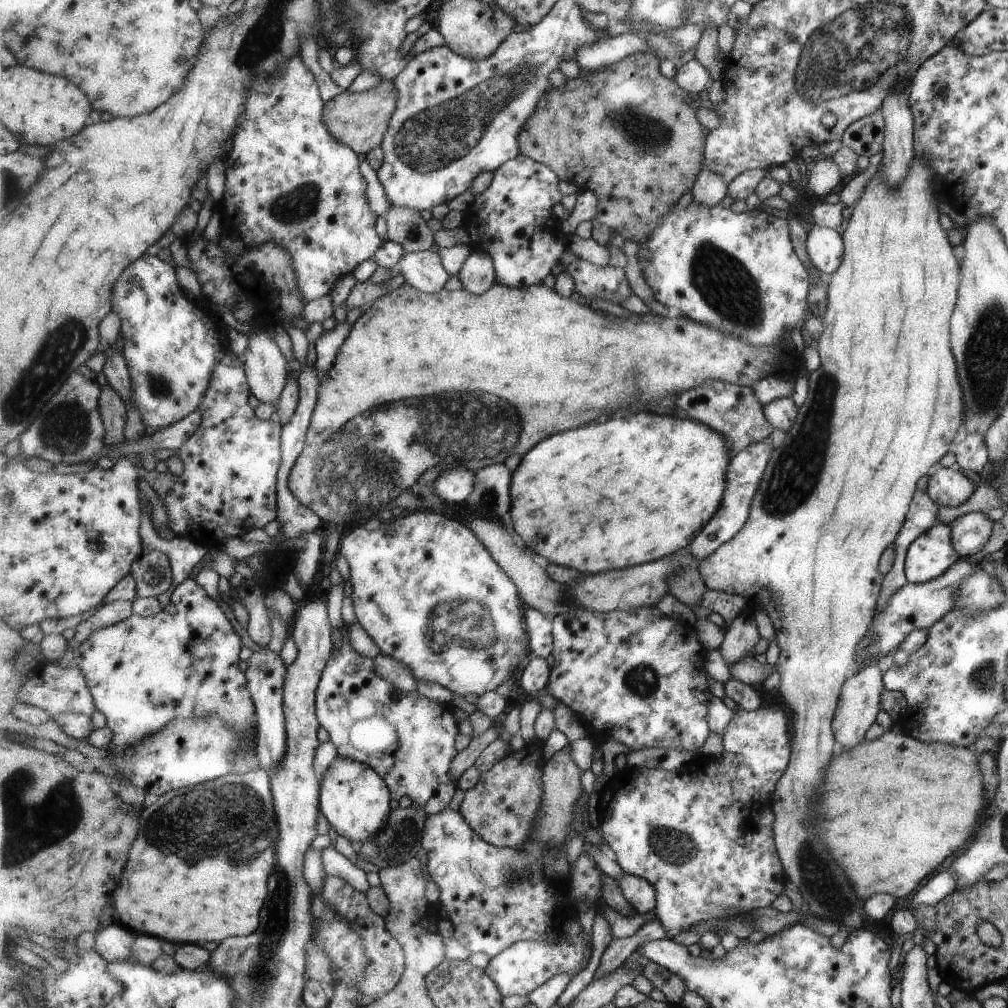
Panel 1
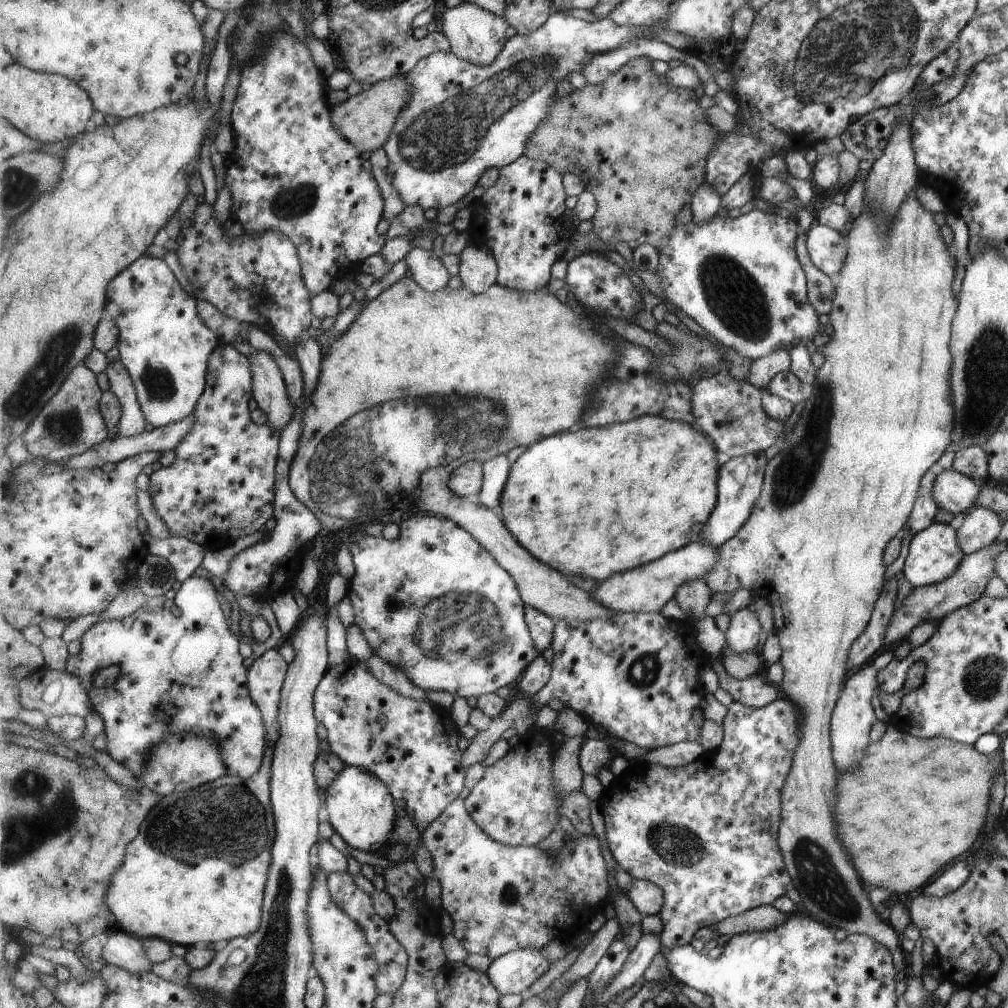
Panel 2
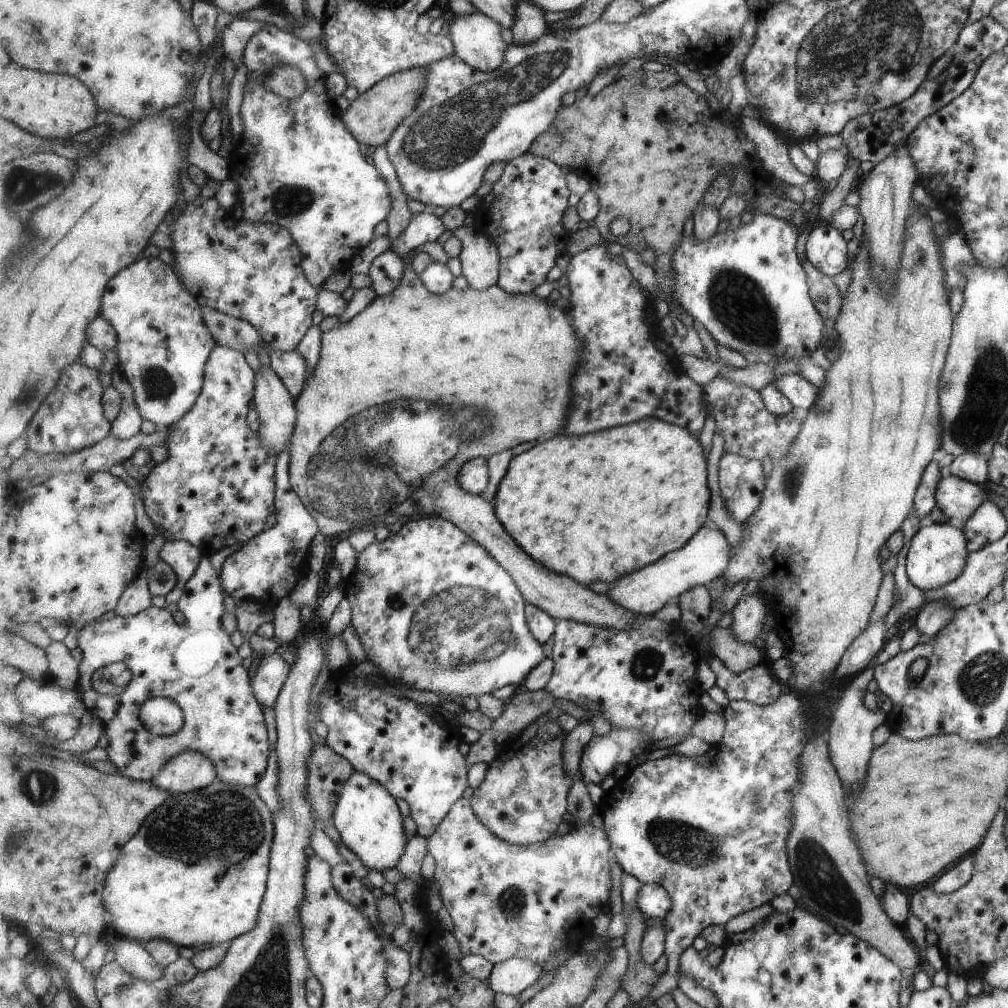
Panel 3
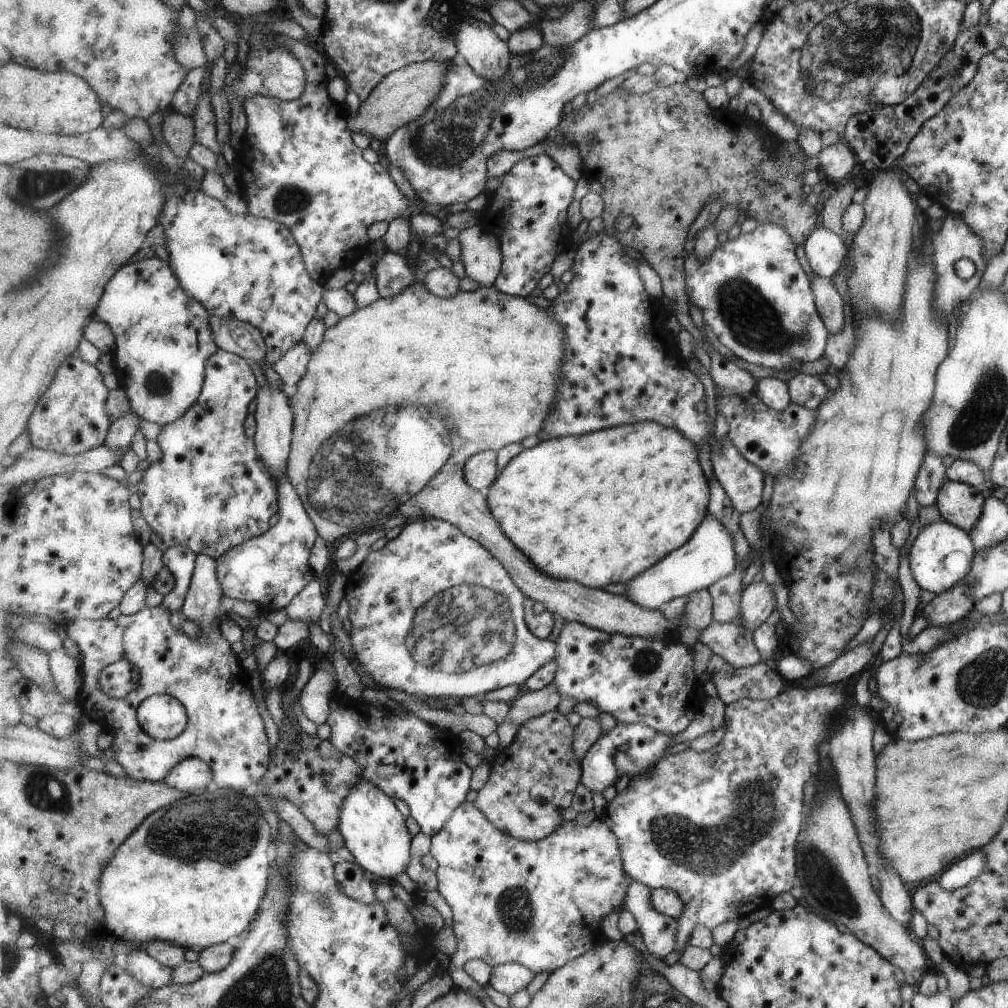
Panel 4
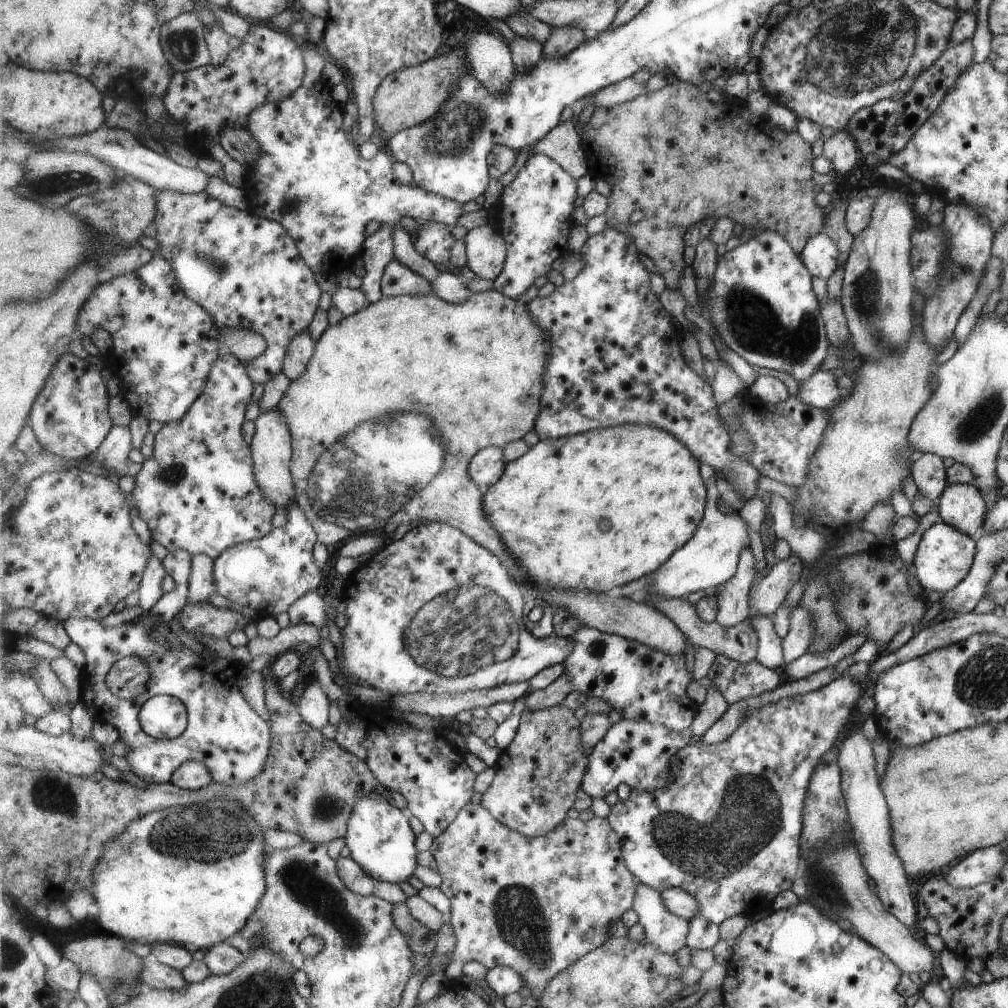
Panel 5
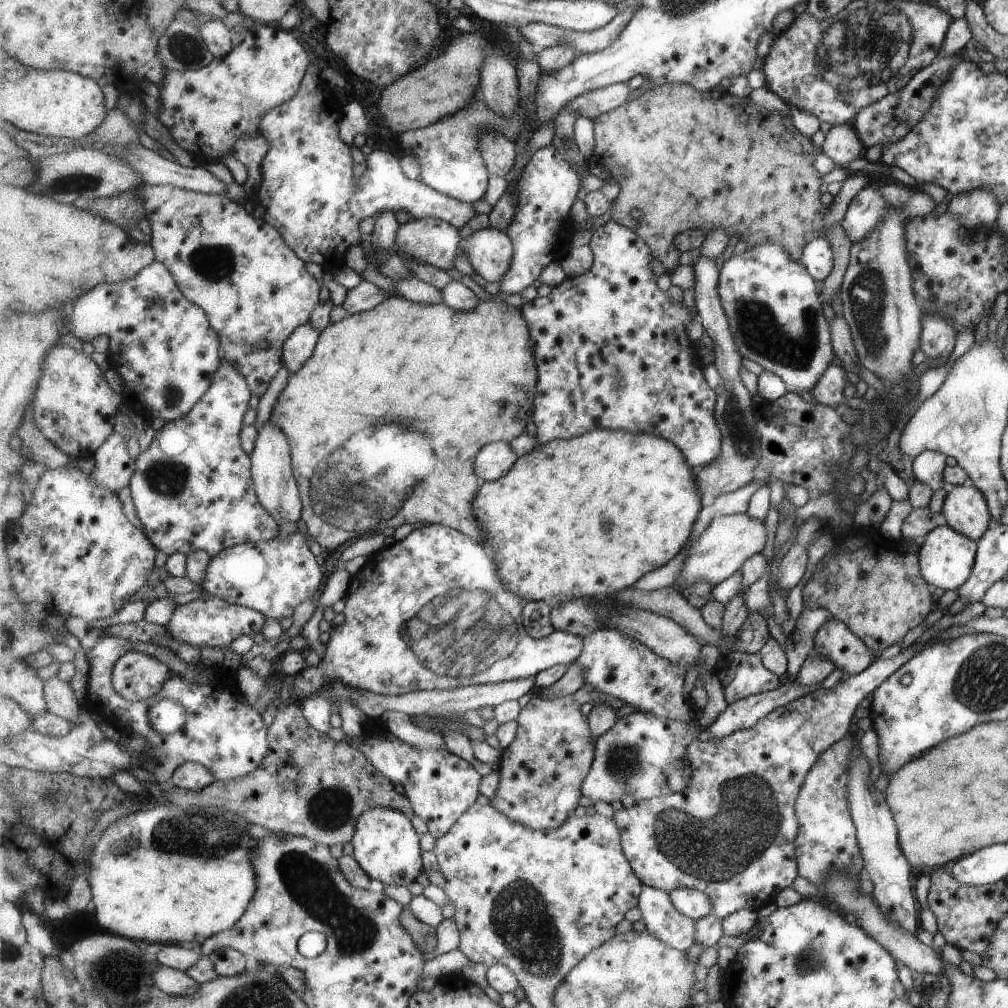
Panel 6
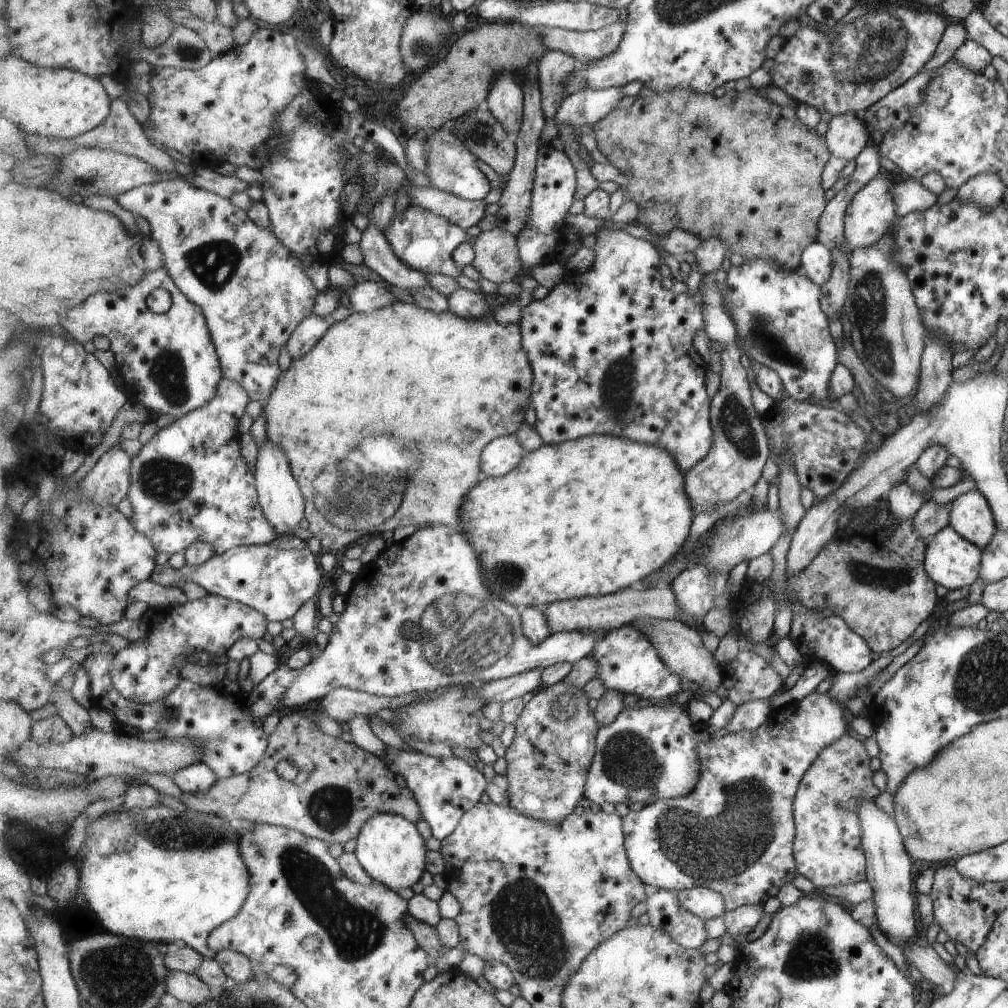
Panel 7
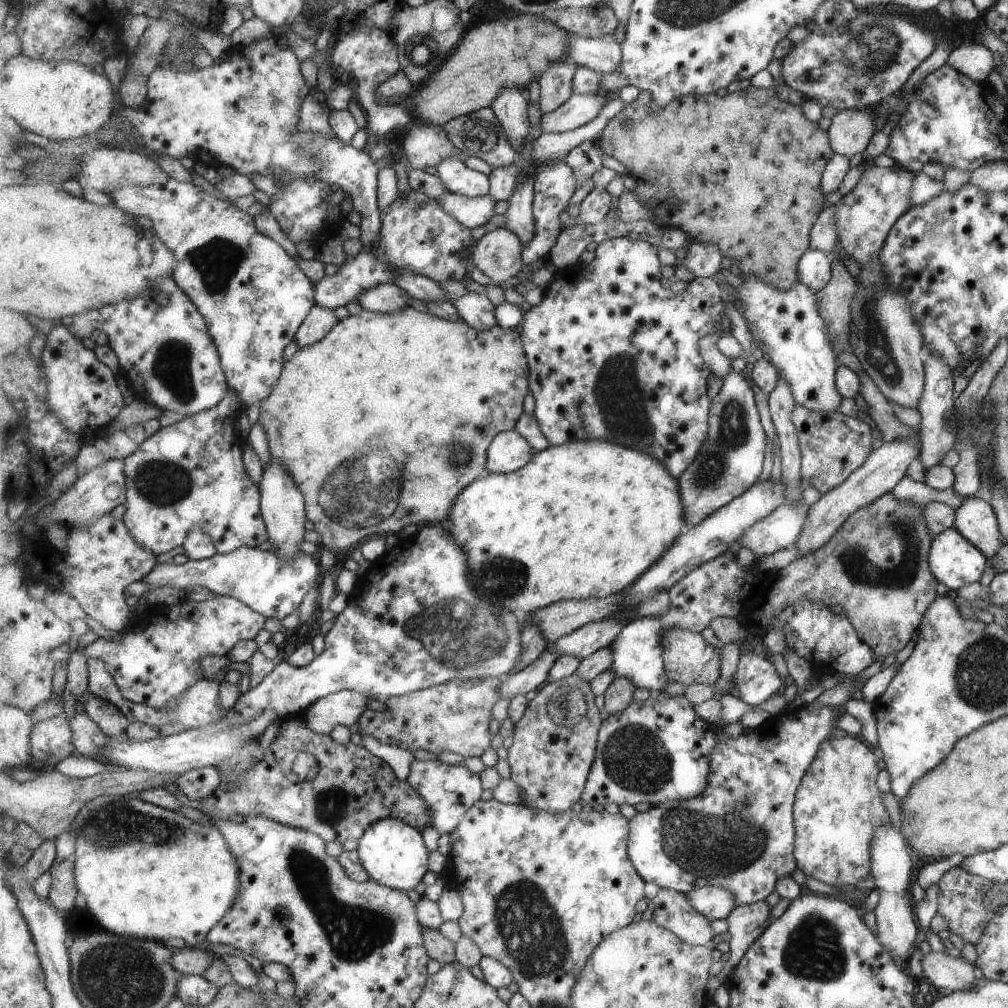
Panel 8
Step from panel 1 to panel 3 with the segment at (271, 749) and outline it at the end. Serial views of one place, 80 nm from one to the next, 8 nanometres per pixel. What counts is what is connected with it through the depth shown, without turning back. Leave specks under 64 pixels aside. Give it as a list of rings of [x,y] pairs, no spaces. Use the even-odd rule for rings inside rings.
[[[281,648],[273,654],[263,656],[251,675],[251,686],[261,706],[274,710],[291,668],[292,666],[285,661]]]

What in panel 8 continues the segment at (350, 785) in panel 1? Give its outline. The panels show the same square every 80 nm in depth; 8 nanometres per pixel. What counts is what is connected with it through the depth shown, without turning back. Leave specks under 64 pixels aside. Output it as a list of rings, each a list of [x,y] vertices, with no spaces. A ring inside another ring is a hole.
[[[384,818],[369,825],[359,840],[357,851],[370,878],[386,887],[409,892],[419,886],[429,872],[429,850],[421,831],[397,818]]]

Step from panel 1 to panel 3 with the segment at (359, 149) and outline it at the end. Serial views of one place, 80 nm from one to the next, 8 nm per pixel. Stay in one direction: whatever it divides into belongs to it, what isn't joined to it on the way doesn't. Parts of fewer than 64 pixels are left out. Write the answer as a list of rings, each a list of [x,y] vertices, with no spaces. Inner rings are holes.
[[[411,68],[393,74],[384,80],[381,80],[376,86],[369,88],[359,98],[351,101],[351,106],[340,112],[339,118],[347,126],[347,130],[353,134],[359,143],[367,146],[384,147],[393,137],[393,132],[397,126],[405,121],[405,118],[419,106],[421,96],[427,88],[427,68]]]

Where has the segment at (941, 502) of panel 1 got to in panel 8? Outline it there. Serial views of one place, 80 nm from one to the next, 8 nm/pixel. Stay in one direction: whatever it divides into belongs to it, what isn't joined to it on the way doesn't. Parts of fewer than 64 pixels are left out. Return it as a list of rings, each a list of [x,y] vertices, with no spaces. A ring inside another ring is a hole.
[[[967,496],[954,510],[955,527],[985,558],[993,557],[1002,545],[996,513],[986,497]]]

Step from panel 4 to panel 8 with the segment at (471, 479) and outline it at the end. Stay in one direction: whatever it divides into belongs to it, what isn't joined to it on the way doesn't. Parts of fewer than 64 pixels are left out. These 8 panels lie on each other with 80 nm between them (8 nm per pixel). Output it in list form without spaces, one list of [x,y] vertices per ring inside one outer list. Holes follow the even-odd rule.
[[[516,429],[503,432],[489,446],[487,470],[497,474],[516,472],[532,462],[535,452]]]

